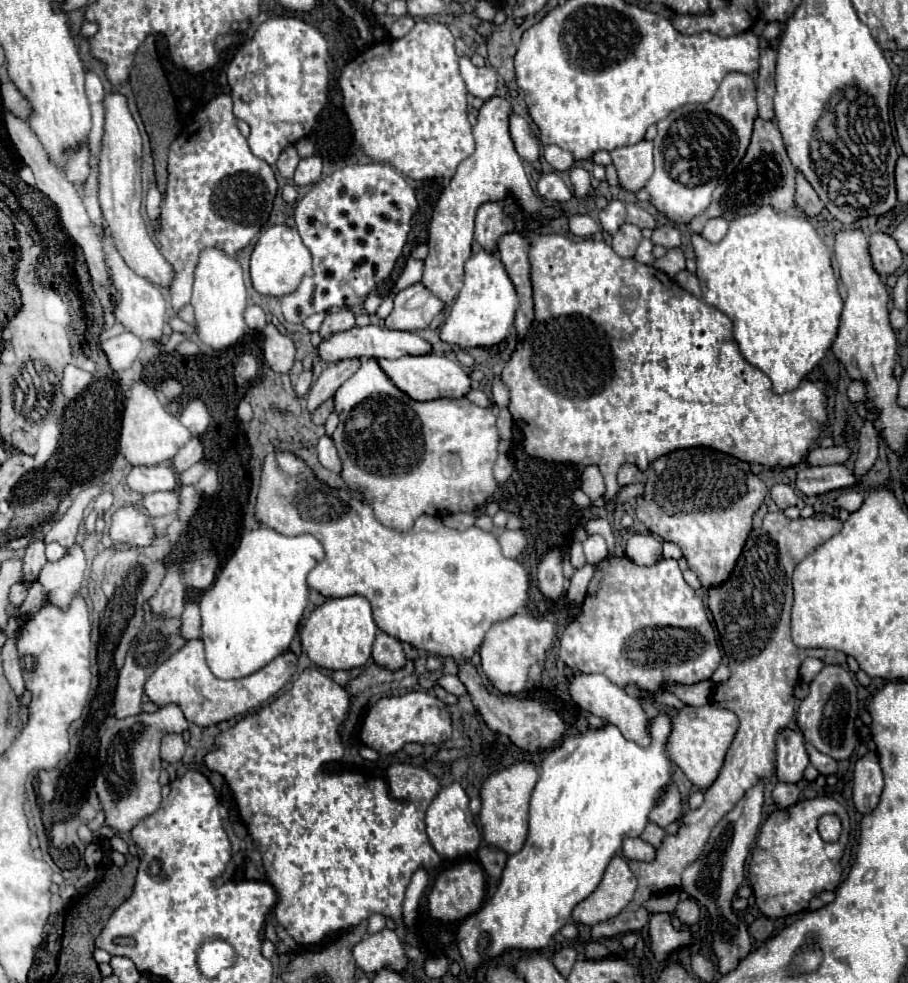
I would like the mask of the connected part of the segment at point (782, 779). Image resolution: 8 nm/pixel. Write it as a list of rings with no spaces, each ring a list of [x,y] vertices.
[[[785,729],[777,737],[777,781],[779,783],[799,783],[803,779],[803,771],[809,765],[809,757],[805,753],[803,735],[791,729]]]

